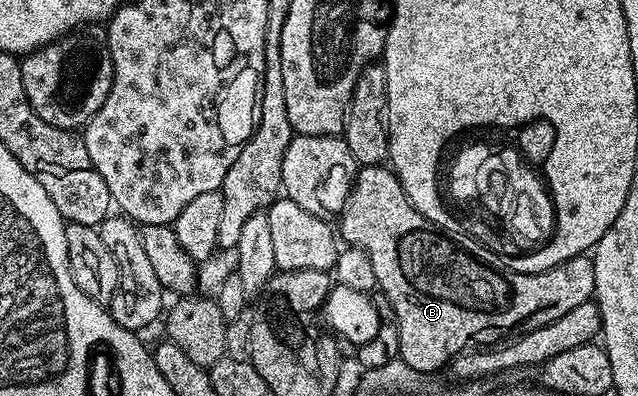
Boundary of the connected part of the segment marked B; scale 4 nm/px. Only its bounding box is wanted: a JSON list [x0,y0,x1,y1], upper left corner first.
[338,165,596,375]

